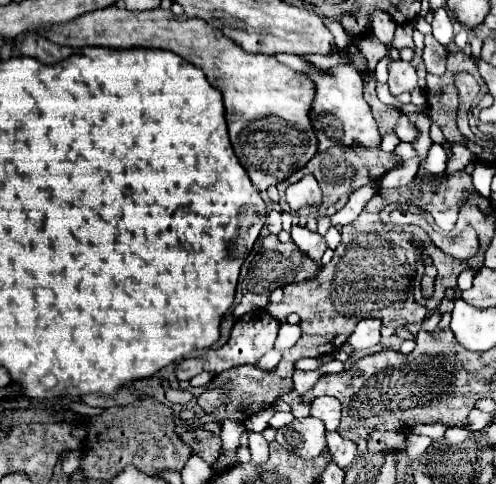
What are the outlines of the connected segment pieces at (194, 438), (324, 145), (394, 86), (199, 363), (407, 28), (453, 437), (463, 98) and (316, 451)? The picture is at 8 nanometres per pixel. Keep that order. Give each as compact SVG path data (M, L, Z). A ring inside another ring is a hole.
M193 430L187 434L187 444L193 454L201 456L209 466L219 458L221 452L221 438L209 430Z
M335 66L331 76L311 74L317 82L317 96L311 110L311 122L317 132L319 152L327 152L333 146L363 146L377 148L381 144L381 134L373 120L371 108L363 100L363 76L351 66Z
M391 60L389 62L389 90L393 96L399 96L403 92L411 92L417 88L417 72L413 64L403 60Z
M265 308L261 310L255 310L255 312L249 312L245 316L241 316L233 330L231 330L231 338L225 346L217 348L217 350L207 350L203 356L197 356L197 358L187 358L187 360L181 360L177 366L175 366L175 374L179 380L191 380L193 376L201 374L201 372L211 372L213 376L221 374L223 370L229 370L233 366L241 366L241 364L255 364L265 352L269 352L275 344L275 338L277 338L277 330L279 330L279 320L273 318Z
M405 24L405 26L397 26L397 32L395 32L395 48L413 48L413 40L411 40L411 32L413 32L413 26L411 24Z
M452 427L446 431L444 438L447 443L458 444L463 442L468 437L468 434L469 431L466 429Z
M465 72L456 74L454 82L458 89L459 101L462 105L462 107L459 108L459 113L467 113L471 108L474 98L478 95L480 87L475 78Z
M311 416L295 418L289 426L277 430L277 442L303 460L313 460L327 450L325 426Z

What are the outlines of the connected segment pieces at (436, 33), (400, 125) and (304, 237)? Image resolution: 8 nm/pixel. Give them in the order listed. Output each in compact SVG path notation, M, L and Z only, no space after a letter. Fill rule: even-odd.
M440 7L434 12L431 26L432 34L440 44L447 46L453 42L453 23L444 7Z
M401 114L401 116L399 116L399 120L397 120L397 124L395 124L395 134L397 134L397 138L403 140L403 142L413 142L413 140L417 138L417 130L415 130L413 124L409 122L407 114Z
M293 226L293 230L291 230L291 240L293 240L293 242L297 244L297 248L299 248L305 256L309 256L315 264L321 262L321 256L323 256L323 252L327 250L327 244L325 244L323 236L317 234L317 232L309 232L305 226Z

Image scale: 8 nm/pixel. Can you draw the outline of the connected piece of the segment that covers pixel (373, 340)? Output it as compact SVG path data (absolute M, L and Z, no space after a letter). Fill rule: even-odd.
M365 318L357 324L351 340L347 340L347 344L361 352L361 350L367 350L367 348L373 348L375 344L379 344L381 340L381 328L383 328L383 322L377 320L377 318Z

